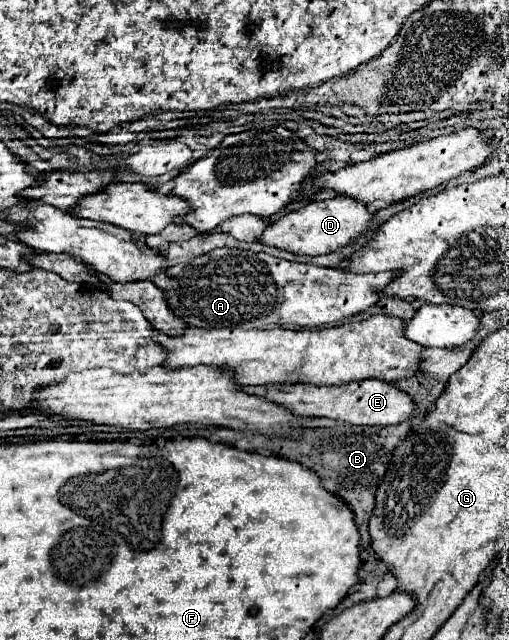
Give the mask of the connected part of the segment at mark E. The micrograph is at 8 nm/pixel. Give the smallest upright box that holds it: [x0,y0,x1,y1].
[247,378,417,426]

